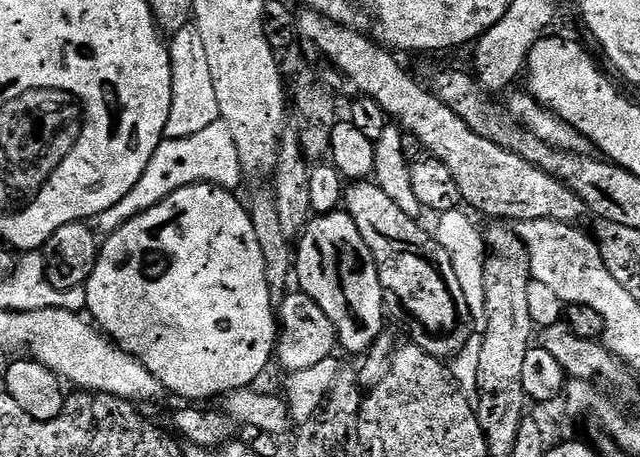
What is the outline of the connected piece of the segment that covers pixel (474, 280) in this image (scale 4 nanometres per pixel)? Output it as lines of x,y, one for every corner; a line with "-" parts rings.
456,208
440,214
437,219
439,223
437,230
435,229
435,236
451,258
455,275
458,276
459,287
462,288
463,295
466,296
468,311
472,317
473,332
470,333
469,341
463,351
452,358
449,374
461,393
473,401
476,400
478,393
479,360
483,345
482,335
487,331
486,291
483,282
483,267
485,266
487,250
482,230
477,229
476,225
462,211
464,210

